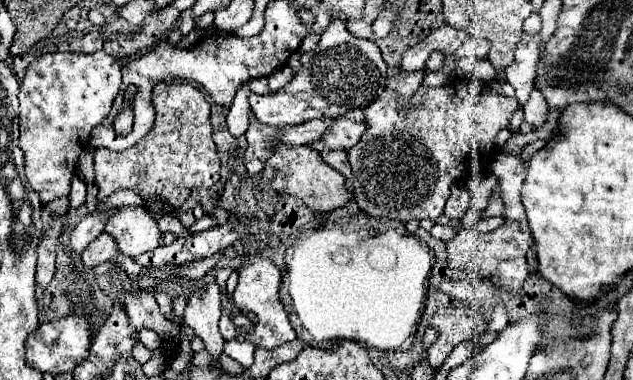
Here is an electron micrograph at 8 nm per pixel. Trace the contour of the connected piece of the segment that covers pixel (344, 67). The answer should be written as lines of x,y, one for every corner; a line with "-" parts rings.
332,18
314,50
302,52
300,64
294,82
286,90
264,96
250,94
250,112
258,122
282,128
314,118
338,118
354,108
364,110
386,90
386,62
380,56
380,48
372,40
352,36
338,18

